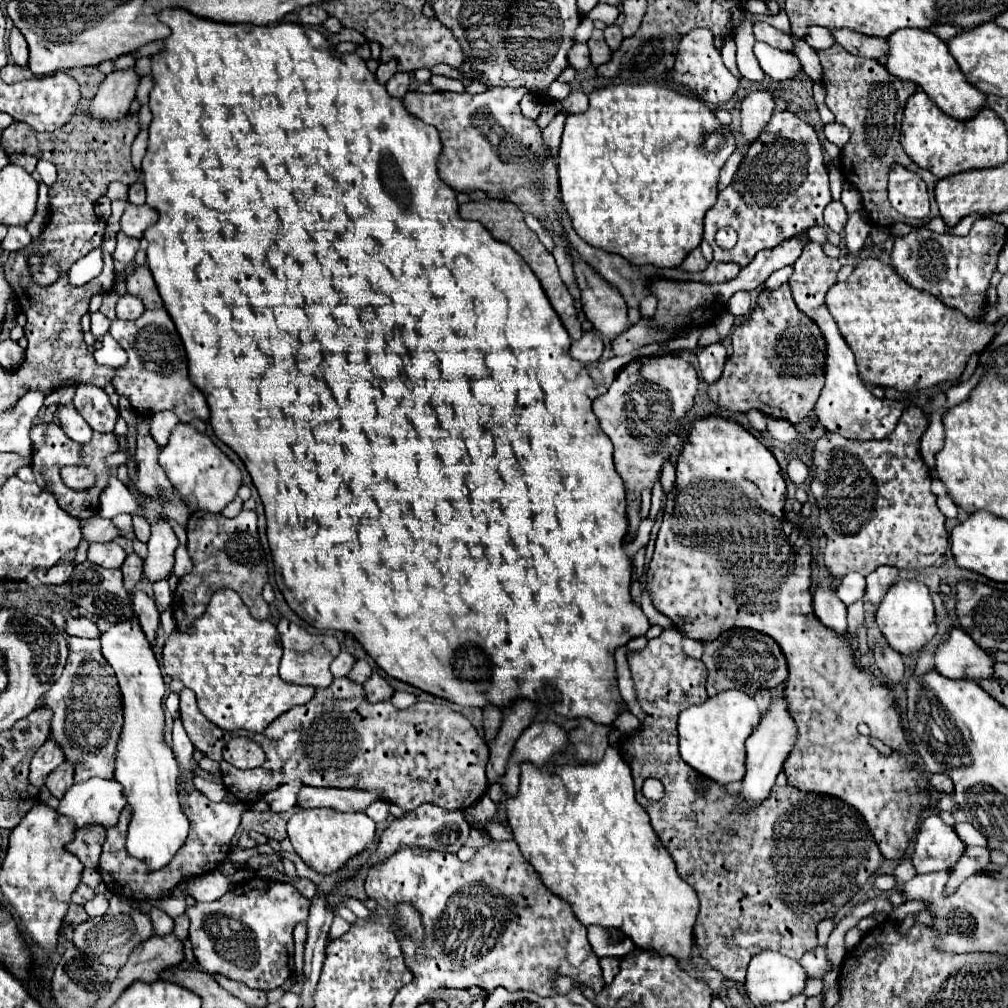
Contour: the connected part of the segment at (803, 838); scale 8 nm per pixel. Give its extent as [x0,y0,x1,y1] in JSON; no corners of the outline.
[619,629,881,983]

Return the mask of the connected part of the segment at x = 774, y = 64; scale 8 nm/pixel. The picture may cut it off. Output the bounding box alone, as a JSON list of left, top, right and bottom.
[755,41,803,81]

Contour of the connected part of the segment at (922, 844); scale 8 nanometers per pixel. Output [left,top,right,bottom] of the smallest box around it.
[911,815,965,873]

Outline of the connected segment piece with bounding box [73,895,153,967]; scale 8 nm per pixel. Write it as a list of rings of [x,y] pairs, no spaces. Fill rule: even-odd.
[[[113,895],[111,903],[109,903],[109,911],[105,915],[93,917],[93,919],[85,921],[83,925],[79,925],[75,929],[73,943],[85,955],[103,955],[103,965],[107,965],[107,967],[121,967],[129,959],[129,953],[139,943],[143,943],[145,939],[149,939],[151,935],[153,935],[151,917],[145,915],[145,913],[141,913],[141,911],[137,911],[127,897]]]

